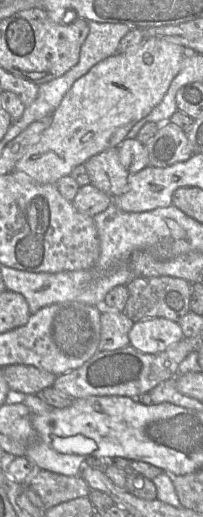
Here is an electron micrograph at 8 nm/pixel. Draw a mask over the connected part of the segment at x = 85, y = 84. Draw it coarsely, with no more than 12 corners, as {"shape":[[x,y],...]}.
{"shape":[[163,38],[68,90],[16,171],[56,184],[118,147],[185,50]]}

